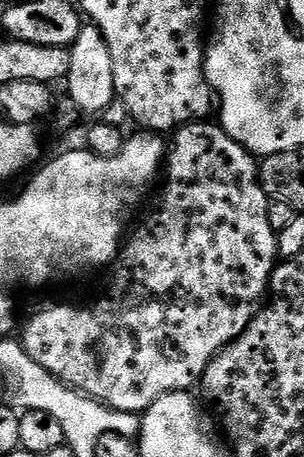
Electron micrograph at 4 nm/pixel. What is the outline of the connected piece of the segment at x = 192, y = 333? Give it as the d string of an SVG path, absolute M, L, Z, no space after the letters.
M212 120L190 122L186 126L179 127L171 138L166 150L168 179L164 182L165 190L160 194L160 203L157 204L156 211L133 234L131 231L130 237L123 243L110 270L112 283L108 286L108 295L101 302L92 302L89 306L71 306L68 302L56 302L53 306L44 306L25 324L24 338L22 337L23 348L32 357L34 364L42 364L46 372L50 372L53 378L57 378L64 385L71 386L73 390L86 394L89 398L95 398L97 402L104 403L112 410L122 411L125 416L143 415L145 410L149 410L159 398L167 394L191 391L193 389L191 386L195 382L197 385L203 379L206 368L216 359L216 355L235 338L240 337L242 331L256 317L258 307L269 293L272 271L278 265L276 248L278 233L270 226L267 215L269 196L260 187L260 172L254 155L245 146L234 141Z

